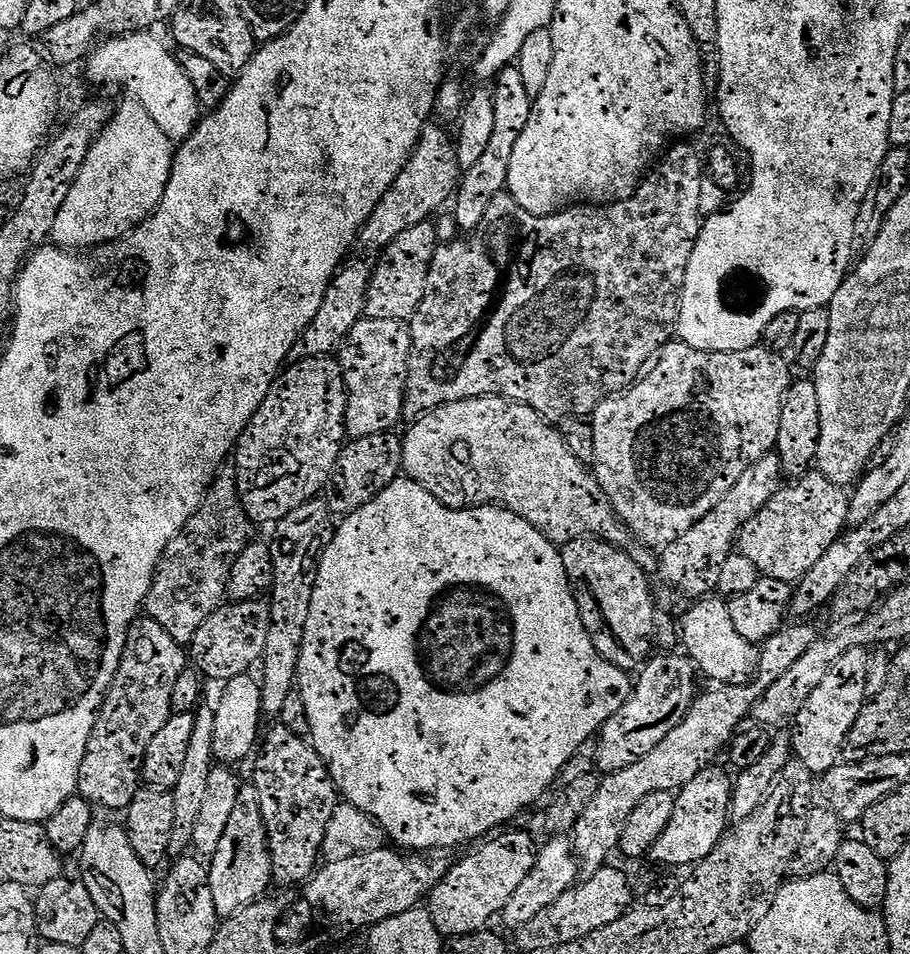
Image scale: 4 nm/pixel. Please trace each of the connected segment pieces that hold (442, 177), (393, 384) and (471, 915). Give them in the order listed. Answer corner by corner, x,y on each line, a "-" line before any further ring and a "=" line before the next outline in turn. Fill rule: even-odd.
428,123
424,126
428,130
428,136
420,136
420,141
402,174
398,174
394,186
386,190
382,202
378,202
374,214
370,214
364,229
360,231
358,248
364,251
361,253
383,252
386,246
390,246
390,242
405,236
414,226
431,221
431,216
456,195
462,179
458,154
452,156
452,147
456,144
448,144
449,136
444,136
444,132
436,132
436,128
432,128
=
365,318
350,330
340,347
338,359
348,391
344,431
351,439
370,438
370,434
393,431
397,427
395,424
403,421
411,348
411,330
402,320
=
512,830
493,835
484,842
489,844
481,843
477,852
470,853
457,864
455,861
440,879
438,886
432,888
426,907
441,937
455,938
485,931
491,925
488,923
503,913
515,890
533,870
538,851
537,842
532,841
528,832
508,831

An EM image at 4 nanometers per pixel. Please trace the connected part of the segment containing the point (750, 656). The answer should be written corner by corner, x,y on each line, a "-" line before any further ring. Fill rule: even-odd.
709,596
695,601
692,608
688,609
682,618
682,640
686,649
685,653
691,658
693,665
704,677
708,676
717,685
746,685
757,672
760,661
759,645
746,641
742,634
734,627
731,621
727,603
716,596

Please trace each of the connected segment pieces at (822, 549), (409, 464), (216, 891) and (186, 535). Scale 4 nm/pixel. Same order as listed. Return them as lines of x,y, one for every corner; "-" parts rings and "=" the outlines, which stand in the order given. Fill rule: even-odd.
813,470
789,484
781,487
777,495
766,503
765,508
746,522
739,534
738,552
752,561
761,577
778,578
782,582
795,585
812,569
814,562
818,562
818,558
822,558
822,554
826,554
826,550
830,550
830,546
834,546
834,542
844,535
849,525
850,496
841,485
830,482
830,478
826,478
819,470
=
505,396
495,397
492,400
472,401
471,403
455,403
453,405
442,405
438,409
430,413
426,413
424,417
417,420
408,428
408,433
403,433
404,442
404,466
403,471
406,473
407,479
418,482
426,490
430,490
430,494
434,494
439,500
443,500
447,508
457,509
461,507
462,500
456,495
460,491
468,492
467,503
472,506
481,504
498,504
511,510
514,514
518,514
522,518
526,518
526,522
530,522
547,540
552,541
557,546
563,546
571,542
571,540
582,540
585,538
599,538
605,542
614,542
614,521
616,513
612,511
612,504
605,498
604,492
598,486
595,475
590,474
584,469
584,464
568,449
568,444
555,432
553,425
544,417
538,415
533,408
525,404
519,404
516,400
508,400
=
241,787
238,802
230,814
230,823
222,833
218,850
207,865
210,895
214,897
217,917
227,918
246,910
265,895
264,891
274,884
272,857
274,849
268,844
268,831
262,818
262,802
258,802
255,787
=
217,475
216,481
204,497
202,506
198,506
190,522
186,522
184,529
176,533
170,546
164,551
164,557
156,568
156,576
152,580
148,596
144,599
147,619
158,622
158,626
162,626
171,633
175,633
176,628
188,628
186,632
175,633
176,641
182,646
191,645
192,633
197,632
202,622
206,622
206,618
210,618
210,614
217,612
225,603
231,567
234,566
238,556
246,550
248,544
254,540
254,534
252,534
254,525
240,501
235,475
224,475

